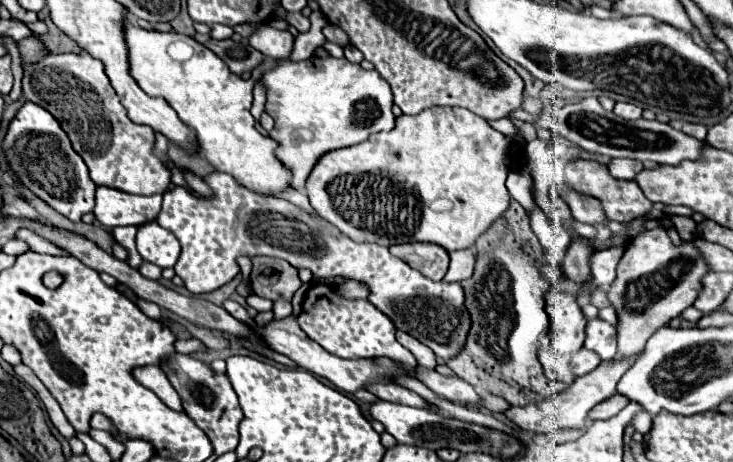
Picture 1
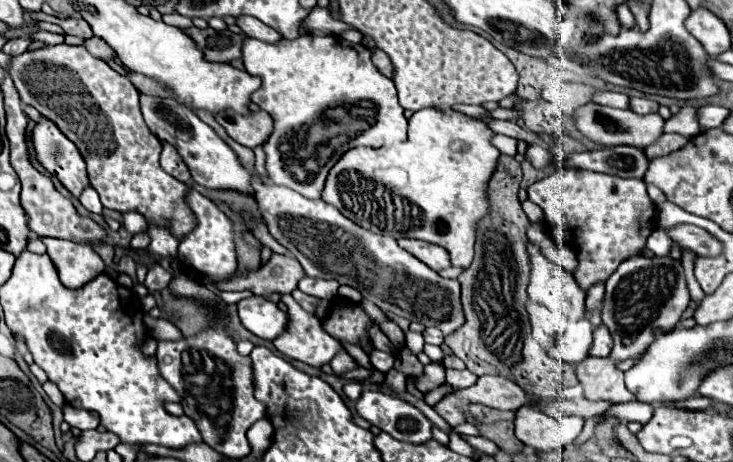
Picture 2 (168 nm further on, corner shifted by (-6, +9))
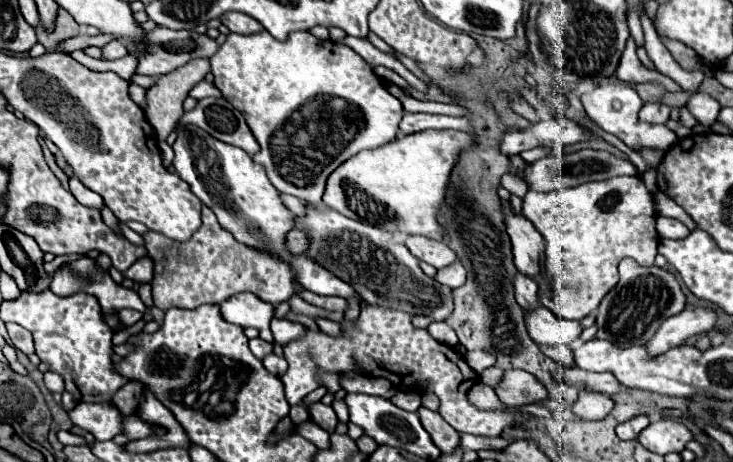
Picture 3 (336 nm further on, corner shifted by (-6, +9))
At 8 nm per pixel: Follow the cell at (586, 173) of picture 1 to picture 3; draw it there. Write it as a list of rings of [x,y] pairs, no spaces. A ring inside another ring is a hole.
[[[613,177],[607,181],[583,183],[573,189],[551,193],[529,191],[523,197],[523,215],[537,227],[547,245],[565,247],[559,263],[551,263],[543,253],[545,269],[535,277],[539,285],[539,303],[551,309],[559,319],[583,319],[591,315],[601,299],[619,283],[619,263],[631,257],[641,267],[651,267],[657,255],[659,235],[655,229],[653,195],[641,177]]]

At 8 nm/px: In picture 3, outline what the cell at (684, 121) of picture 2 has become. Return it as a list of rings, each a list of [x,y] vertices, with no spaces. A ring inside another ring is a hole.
[[[599,85],[591,93],[581,95],[581,103],[585,107],[585,113],[599,123],[607,133],[617,135],[629,149],[641,151],[641,149],[657,149],[667,151],[675,143],[675,133],[669,131],[665,125],[647,125],[639,121],[638,113],[643,106],[643,101],[637,95],[637,91],[629,85]]]

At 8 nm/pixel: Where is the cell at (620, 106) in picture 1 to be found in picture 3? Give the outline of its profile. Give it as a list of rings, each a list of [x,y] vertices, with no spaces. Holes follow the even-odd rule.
[[[647,103],[647,105],[643,105],[639,119],[645,123],[665,125],[669,121],[669,113],[671,113],[671,107],[663,105],[663,103]]]

